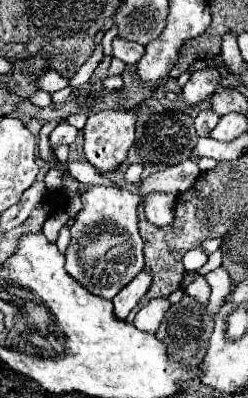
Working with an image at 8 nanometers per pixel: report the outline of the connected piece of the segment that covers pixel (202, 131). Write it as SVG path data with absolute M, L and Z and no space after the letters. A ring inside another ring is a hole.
M205 109L201 111L197 117L195 117L195 129L197 129L197 135L199 137L209 137L211 129L219 123L219 115L215 115L211 109Z

